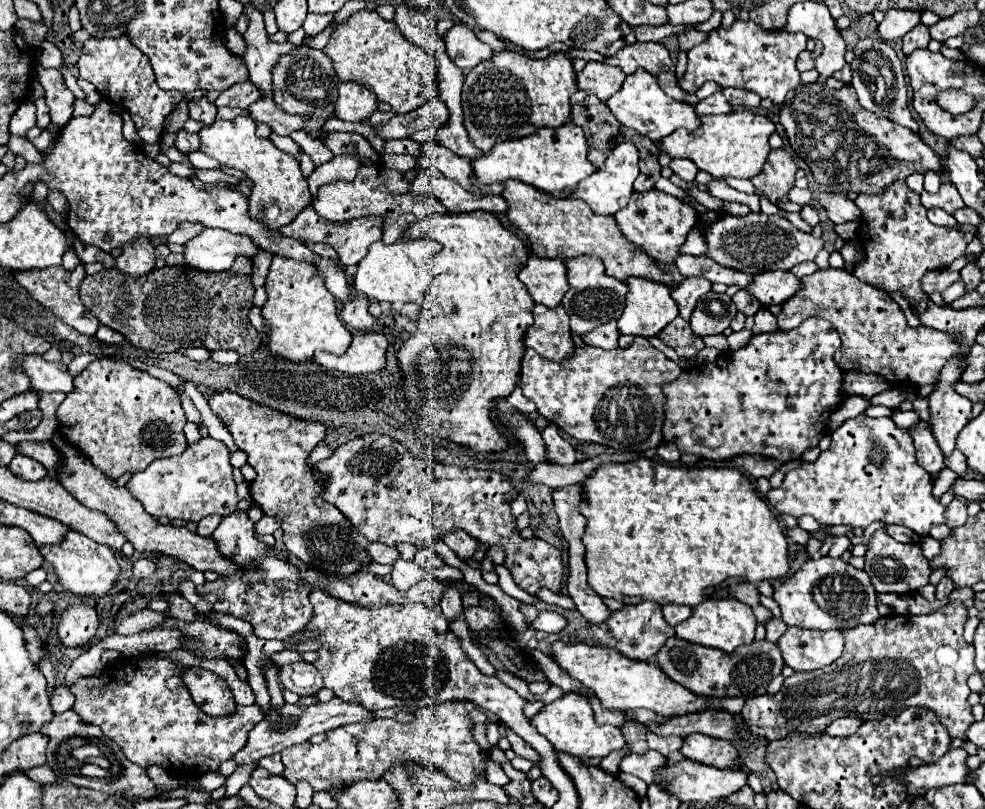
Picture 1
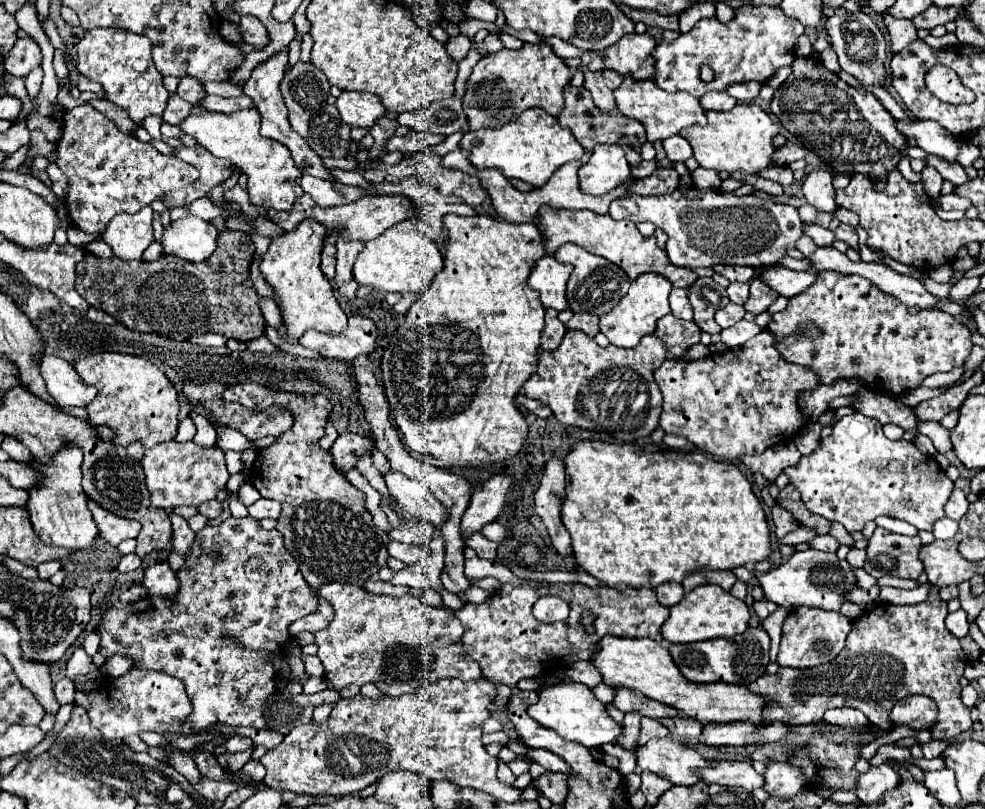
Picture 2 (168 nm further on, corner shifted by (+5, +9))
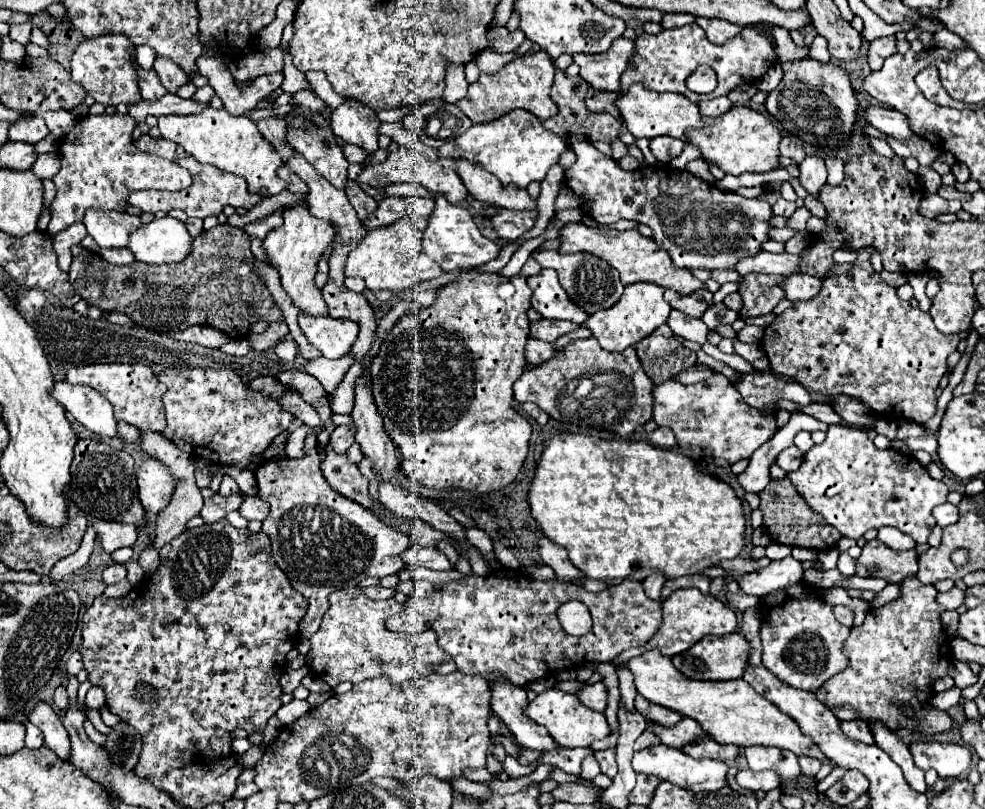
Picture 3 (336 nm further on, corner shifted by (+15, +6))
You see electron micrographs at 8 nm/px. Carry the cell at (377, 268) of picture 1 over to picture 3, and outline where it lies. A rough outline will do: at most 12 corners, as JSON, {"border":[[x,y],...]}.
{"border":[[408,218],[368,232],[344,276],[372,292],[434,280]]}

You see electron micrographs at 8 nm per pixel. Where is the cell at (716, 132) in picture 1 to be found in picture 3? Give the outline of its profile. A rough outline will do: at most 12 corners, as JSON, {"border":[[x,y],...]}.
{"border":[[748,106],[688,130],[734,176],[778,168],[780,130]]}

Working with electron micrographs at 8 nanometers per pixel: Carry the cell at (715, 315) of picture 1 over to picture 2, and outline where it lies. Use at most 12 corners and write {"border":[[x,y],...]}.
{"border":[[698,279],[688,299],[696,323],[730,303],[714,279]]}

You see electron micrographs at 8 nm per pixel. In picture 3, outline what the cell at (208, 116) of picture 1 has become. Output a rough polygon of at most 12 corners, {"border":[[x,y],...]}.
{"border":[[156,58],[162,86],[176,94],[188,74],[168,58]]}

